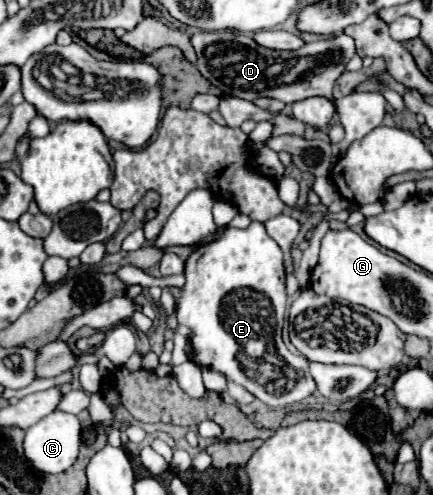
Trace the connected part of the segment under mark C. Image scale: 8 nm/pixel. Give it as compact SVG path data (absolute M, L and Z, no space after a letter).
M52 412L26 430L24 456L38 474L60 474L76 462L80 440L80 420L74 414Z

